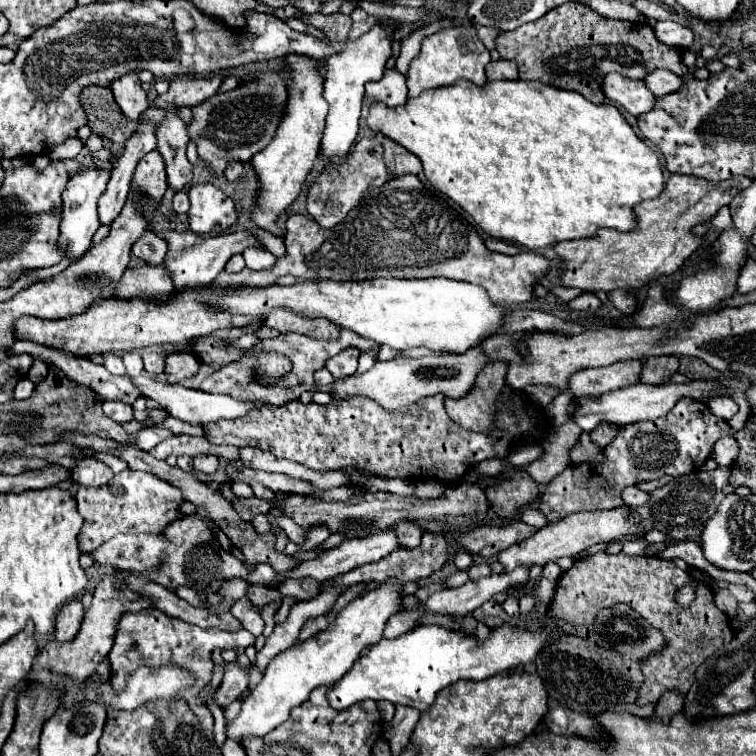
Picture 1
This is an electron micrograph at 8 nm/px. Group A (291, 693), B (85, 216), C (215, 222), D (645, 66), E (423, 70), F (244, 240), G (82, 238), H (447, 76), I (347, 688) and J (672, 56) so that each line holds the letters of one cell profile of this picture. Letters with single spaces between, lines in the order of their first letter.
A
B G
C
D J
E H
F
I

